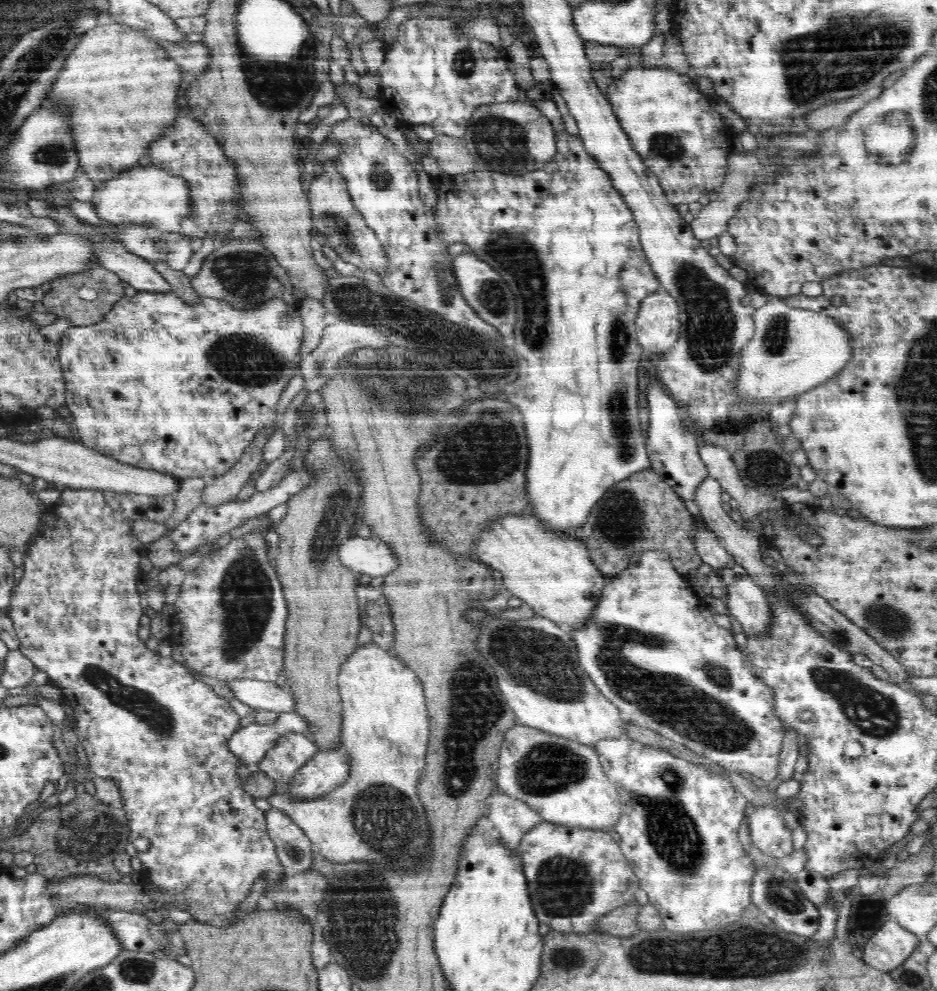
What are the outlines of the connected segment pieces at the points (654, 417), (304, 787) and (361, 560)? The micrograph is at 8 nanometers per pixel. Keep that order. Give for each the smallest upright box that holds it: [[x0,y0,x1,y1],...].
[[645,379,708,500],[288,750,350,799],[338,534,400,577]]

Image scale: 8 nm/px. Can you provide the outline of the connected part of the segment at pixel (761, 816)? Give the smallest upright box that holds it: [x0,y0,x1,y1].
[747,806,794,858]

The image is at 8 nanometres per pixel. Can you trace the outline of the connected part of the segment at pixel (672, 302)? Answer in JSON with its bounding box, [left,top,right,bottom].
[636,287,679,353]

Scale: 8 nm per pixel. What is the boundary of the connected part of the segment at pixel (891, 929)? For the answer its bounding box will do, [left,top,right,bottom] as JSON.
[863,917,921,973]

